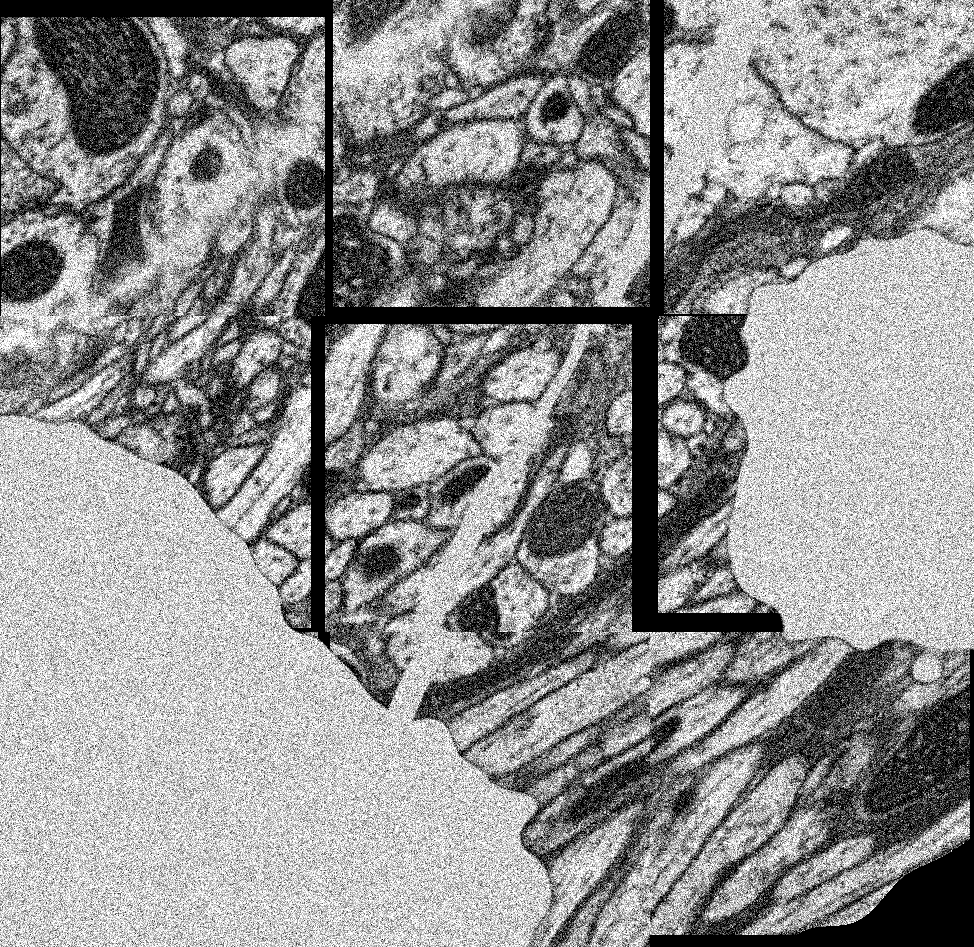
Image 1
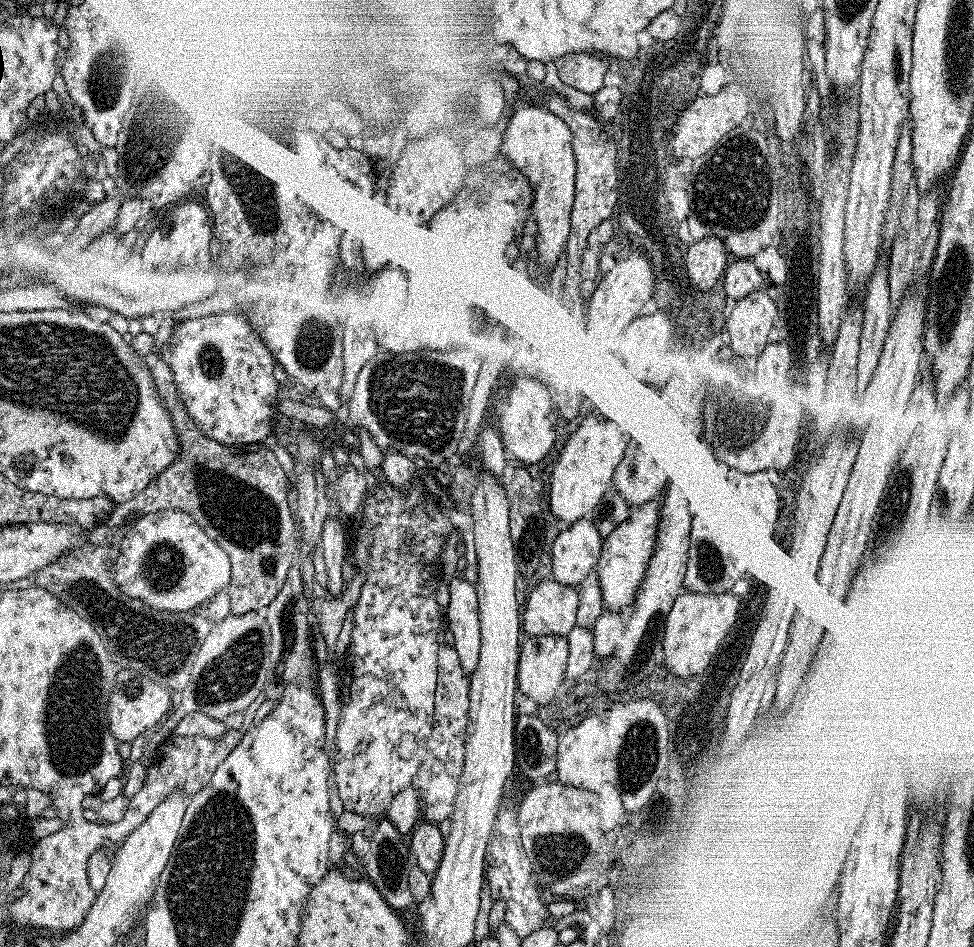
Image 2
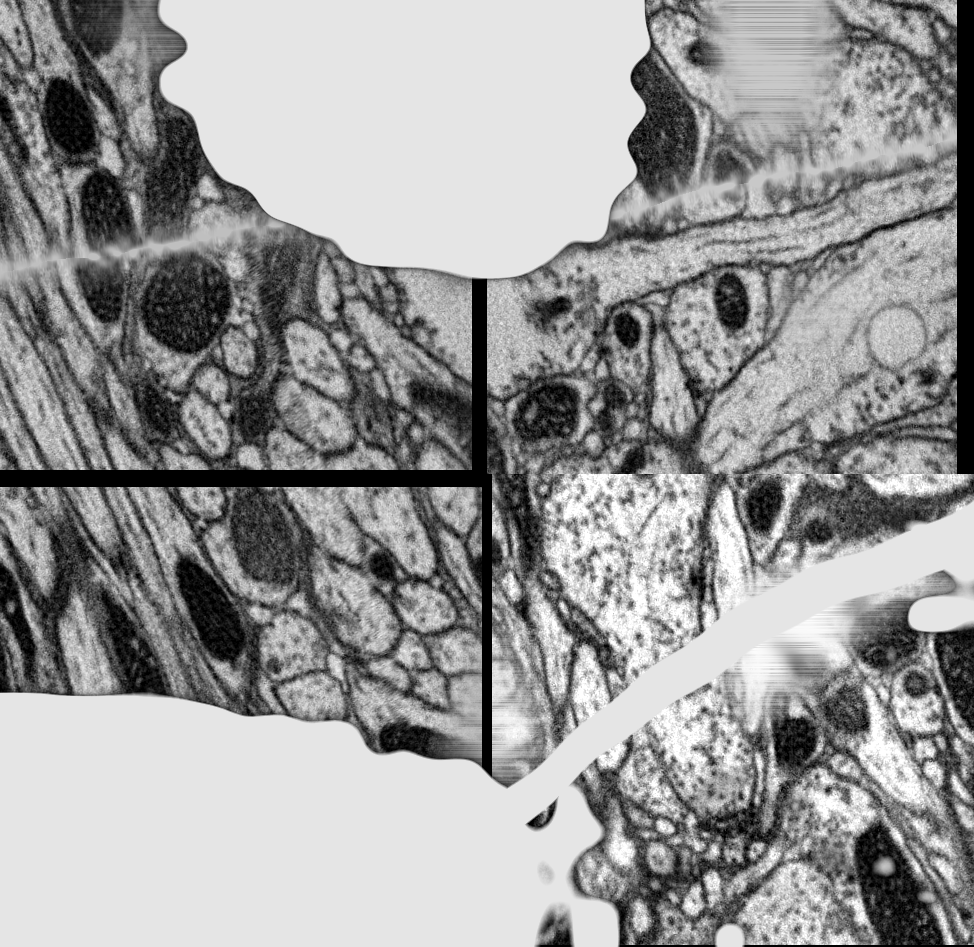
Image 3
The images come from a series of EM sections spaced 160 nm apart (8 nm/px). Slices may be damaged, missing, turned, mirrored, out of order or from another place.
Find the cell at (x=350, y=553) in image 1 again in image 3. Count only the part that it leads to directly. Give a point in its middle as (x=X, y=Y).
(x=409, y=652)

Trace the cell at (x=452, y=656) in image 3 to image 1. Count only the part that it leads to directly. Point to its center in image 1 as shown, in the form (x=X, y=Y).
(x=305, y=532)

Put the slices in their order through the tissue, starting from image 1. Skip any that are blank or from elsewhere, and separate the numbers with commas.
1, 2, 3

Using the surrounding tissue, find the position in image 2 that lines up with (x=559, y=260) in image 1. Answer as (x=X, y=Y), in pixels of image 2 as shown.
(x=558, y=226)

